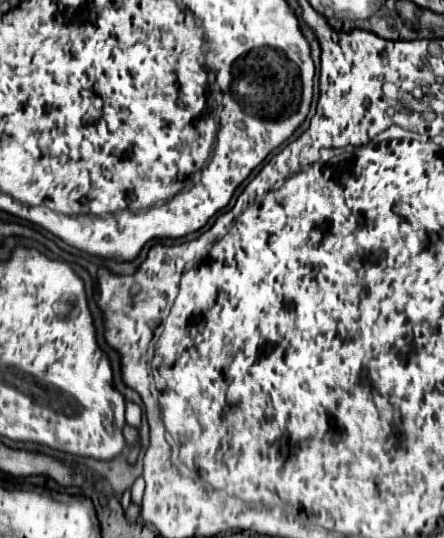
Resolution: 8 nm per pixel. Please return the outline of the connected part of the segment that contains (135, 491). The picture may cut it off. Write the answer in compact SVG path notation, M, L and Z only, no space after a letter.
M138 477L130 489L131 500L138 506L141 506L144 489L145 489L145 482L143 478Z

